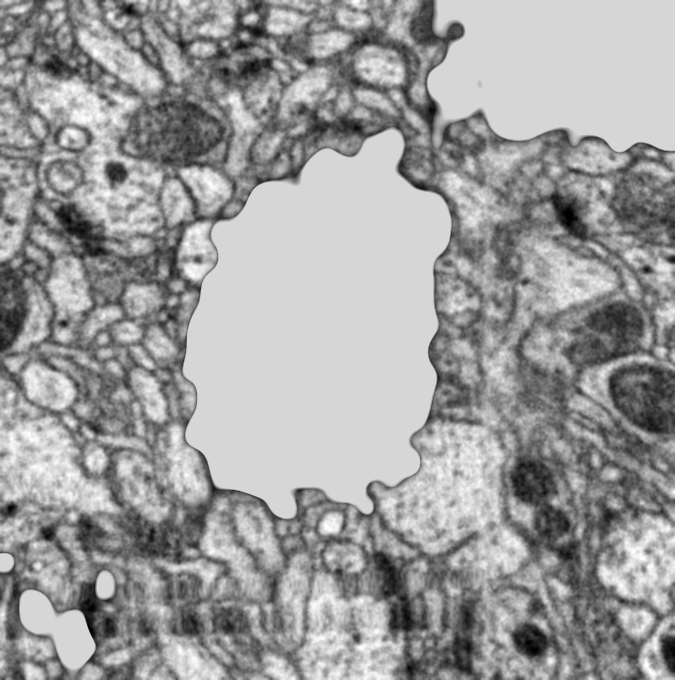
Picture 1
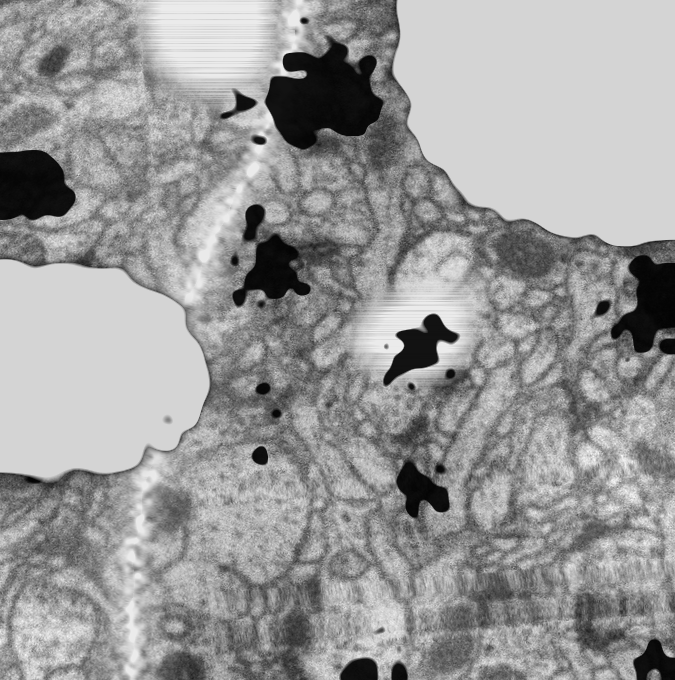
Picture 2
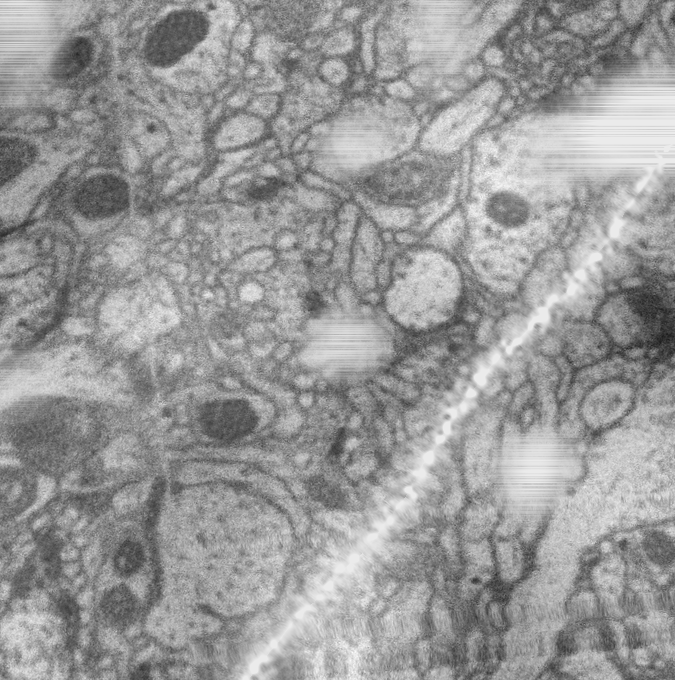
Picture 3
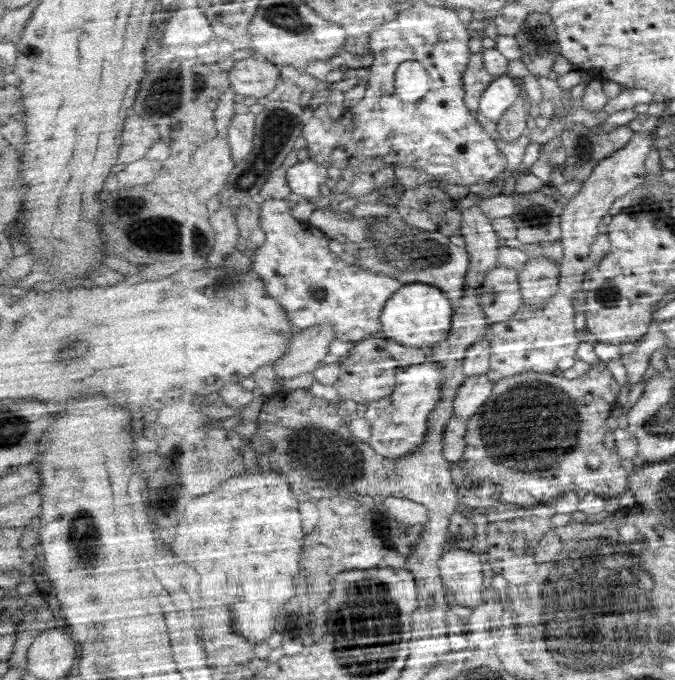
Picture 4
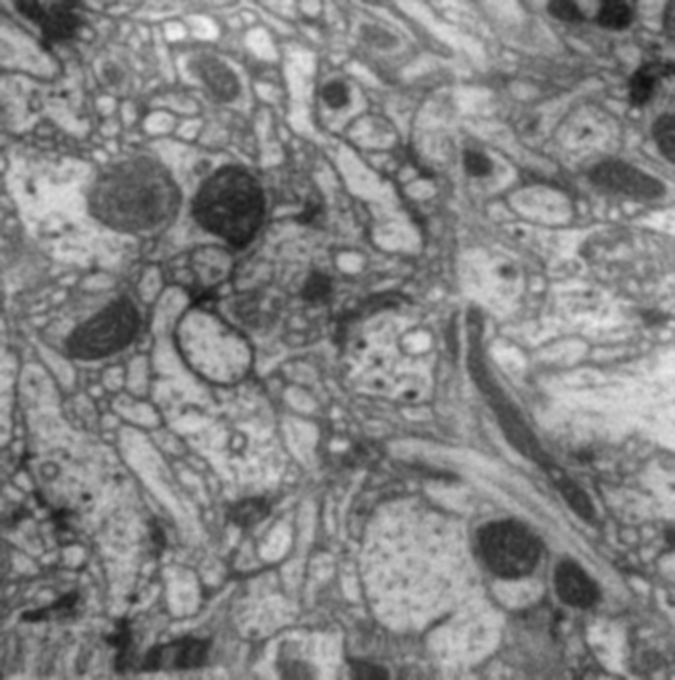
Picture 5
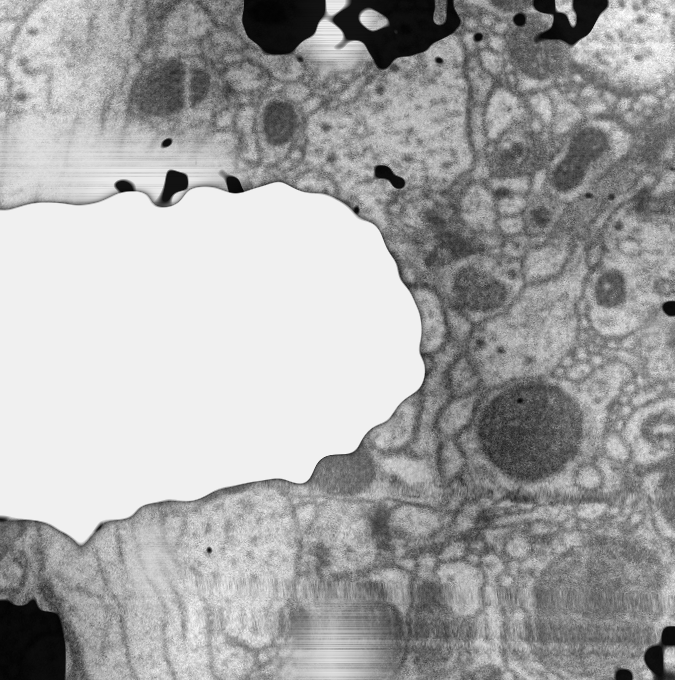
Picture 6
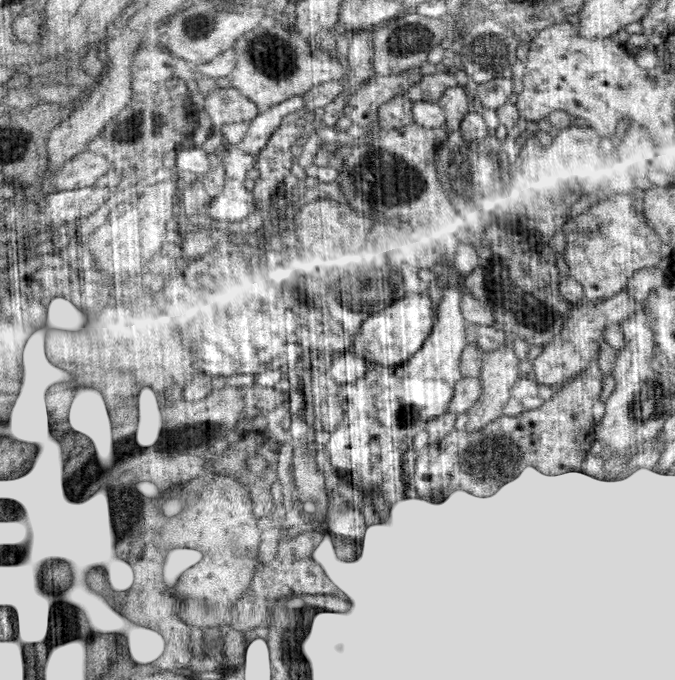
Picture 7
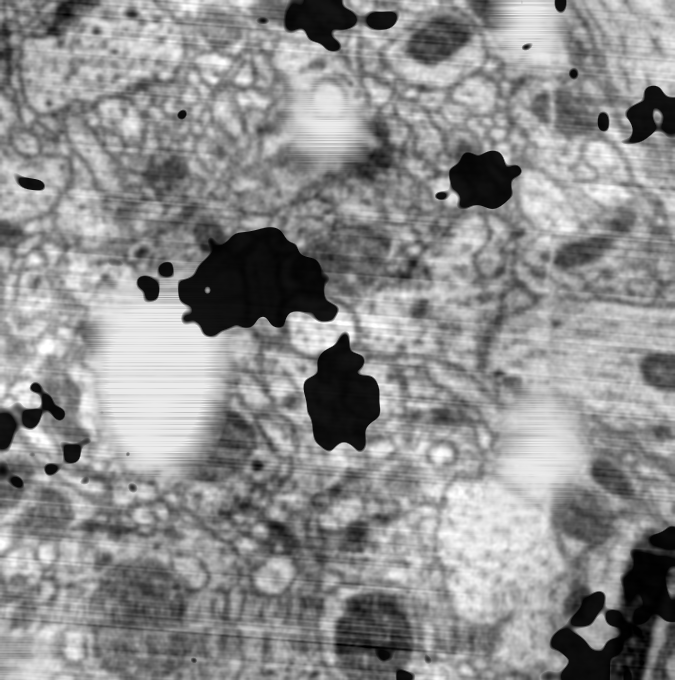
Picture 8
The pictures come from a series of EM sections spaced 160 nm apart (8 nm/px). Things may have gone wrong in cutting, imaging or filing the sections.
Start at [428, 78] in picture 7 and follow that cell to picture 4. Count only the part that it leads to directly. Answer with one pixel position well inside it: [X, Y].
[477, 80]

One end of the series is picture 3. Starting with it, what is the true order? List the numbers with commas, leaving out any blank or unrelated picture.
3, 1, 2, 5, 7, 8, 4, 6

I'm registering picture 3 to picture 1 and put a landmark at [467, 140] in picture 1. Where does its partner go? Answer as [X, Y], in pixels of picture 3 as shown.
[154, 219]

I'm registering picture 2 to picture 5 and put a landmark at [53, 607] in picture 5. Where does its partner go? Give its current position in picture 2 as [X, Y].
[615, 519]

